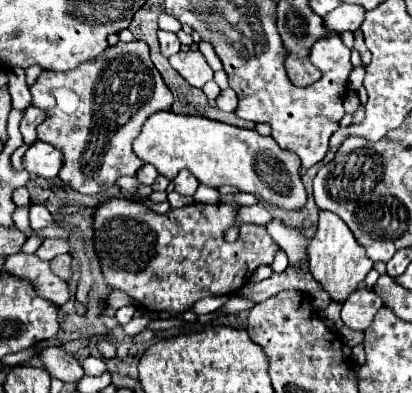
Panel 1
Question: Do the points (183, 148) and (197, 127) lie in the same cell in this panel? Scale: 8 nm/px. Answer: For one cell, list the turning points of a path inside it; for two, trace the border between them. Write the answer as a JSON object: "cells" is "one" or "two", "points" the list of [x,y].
{"cells":"one","points":[[195,140]]}

